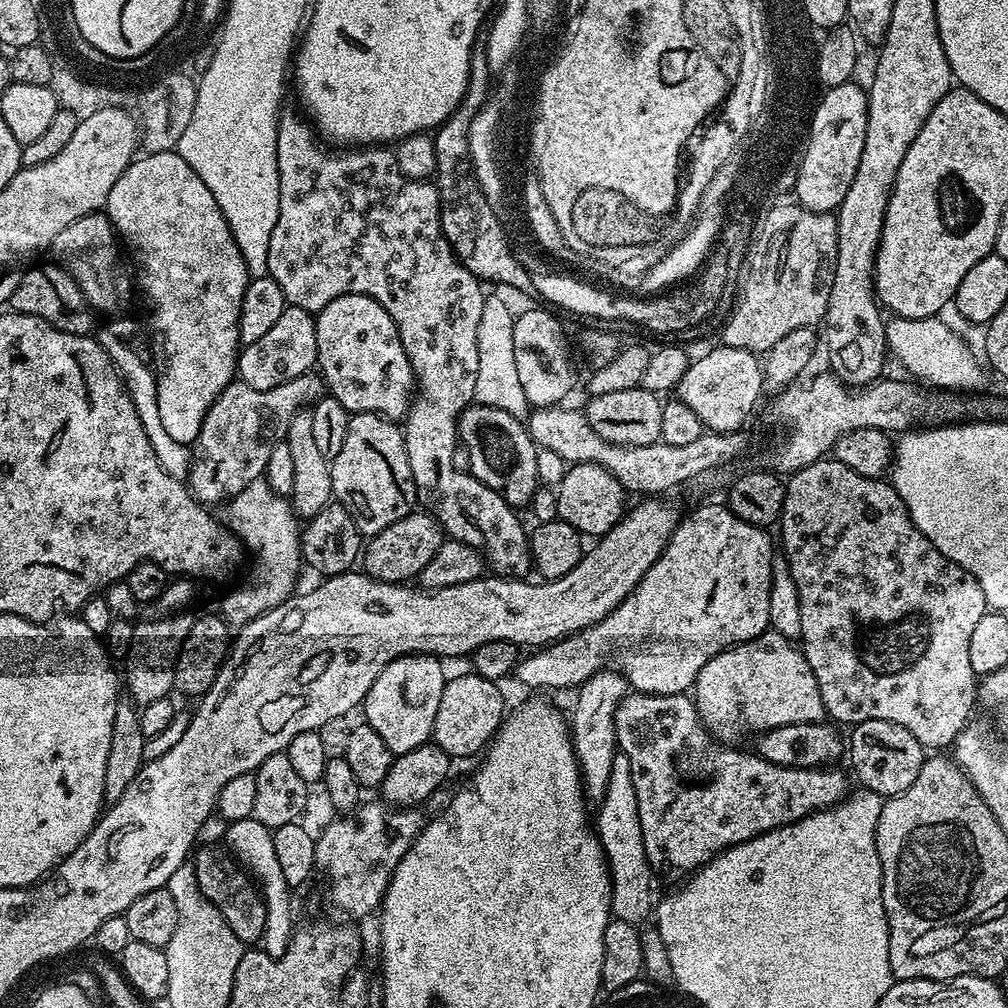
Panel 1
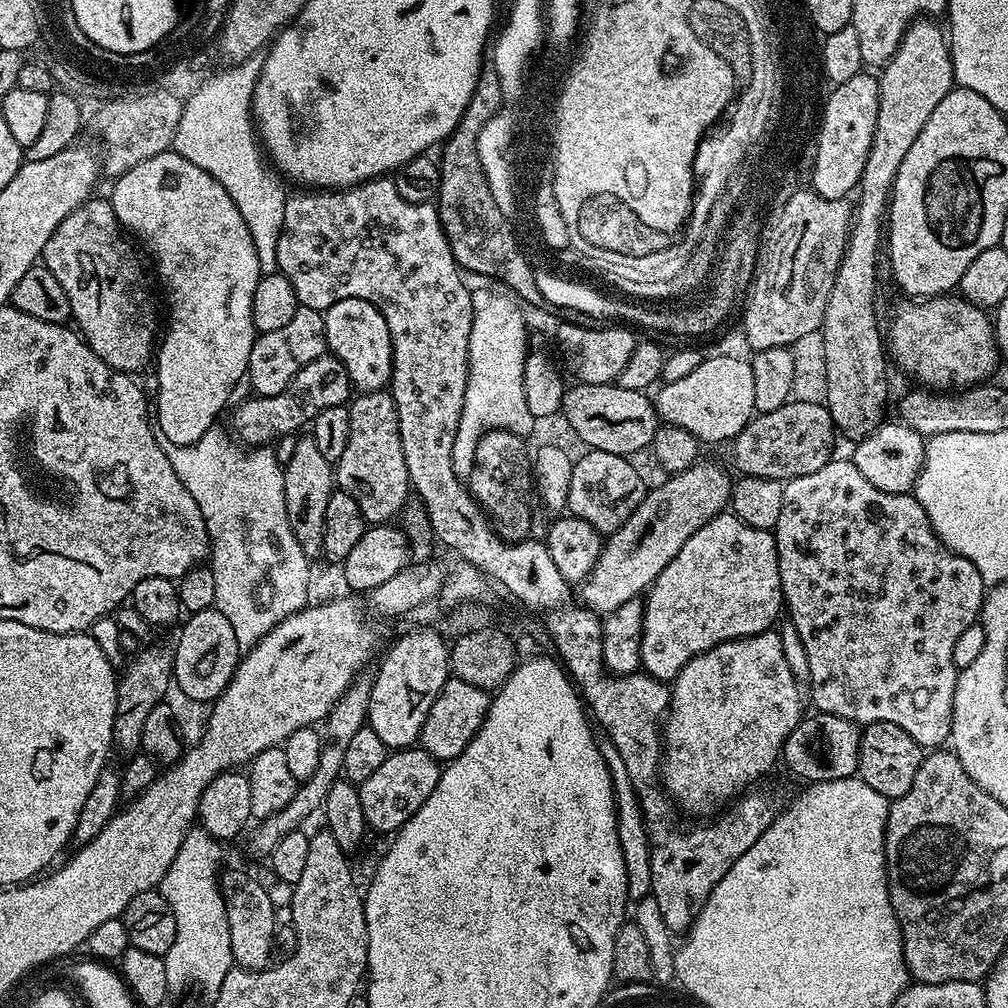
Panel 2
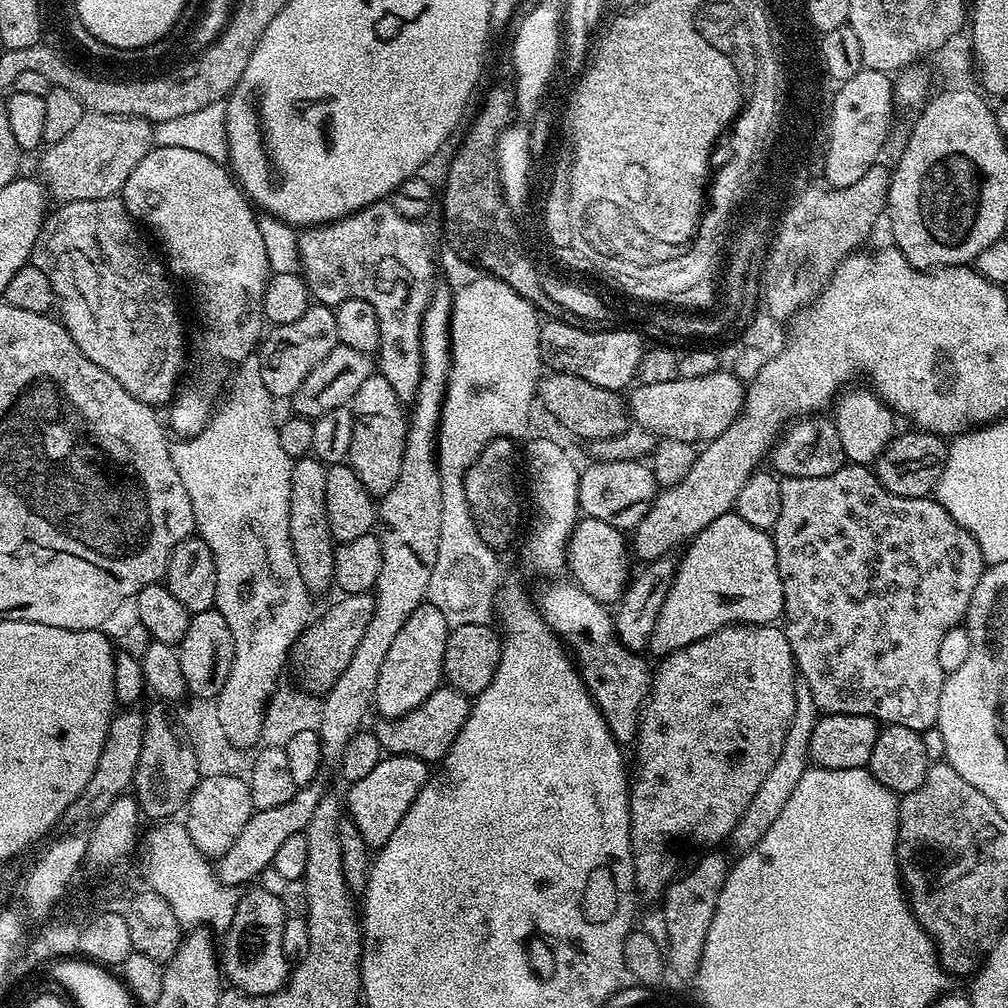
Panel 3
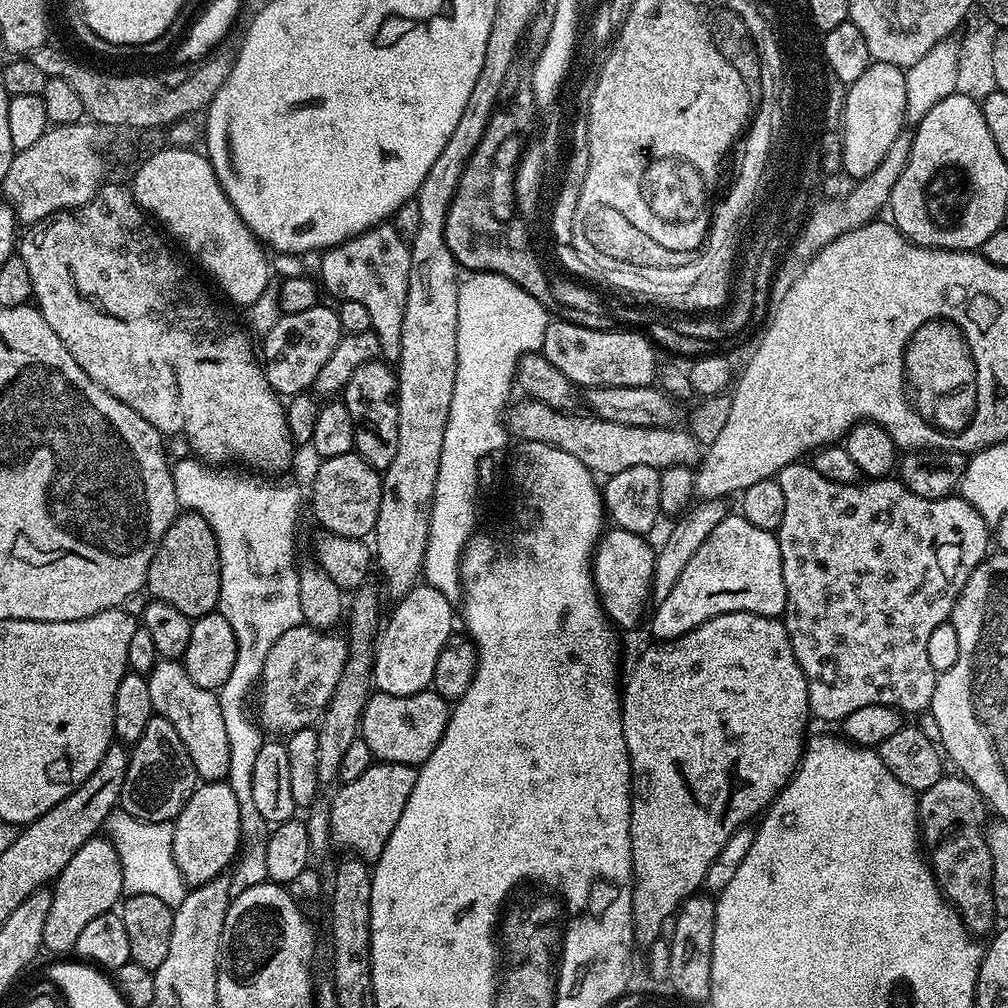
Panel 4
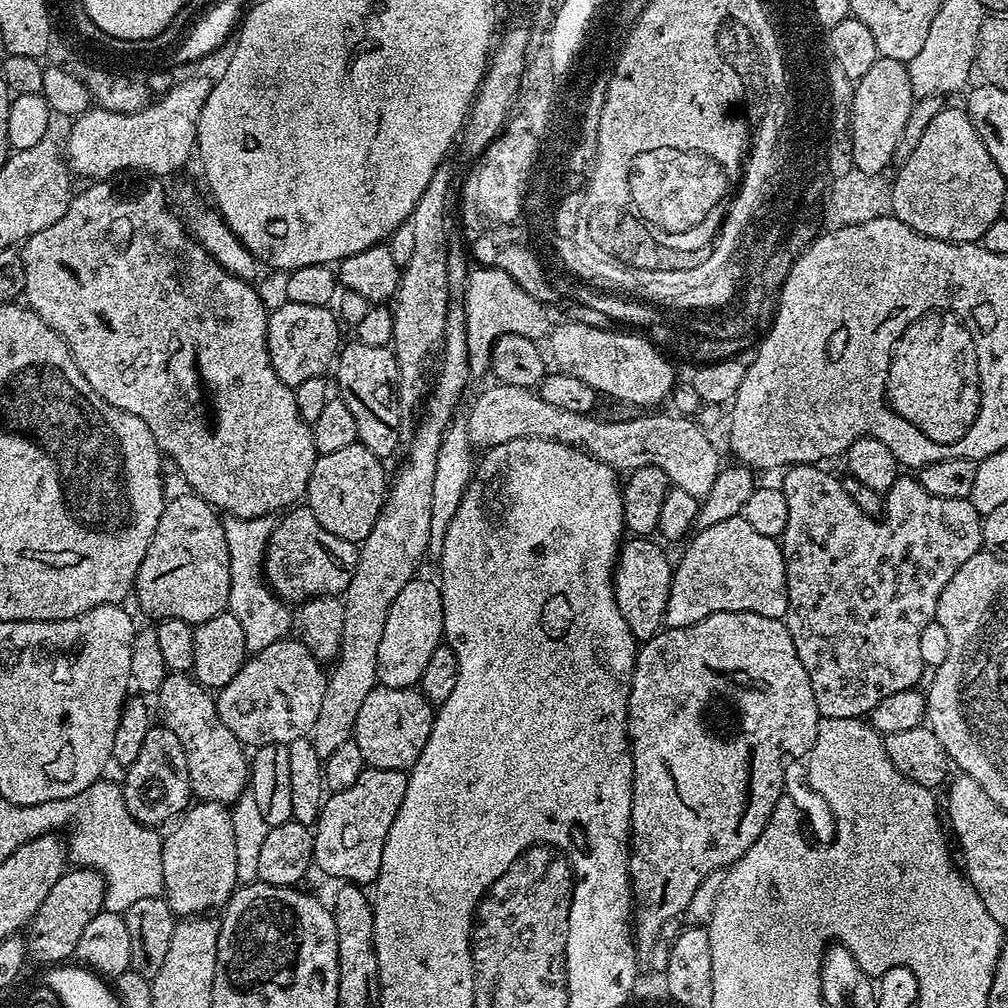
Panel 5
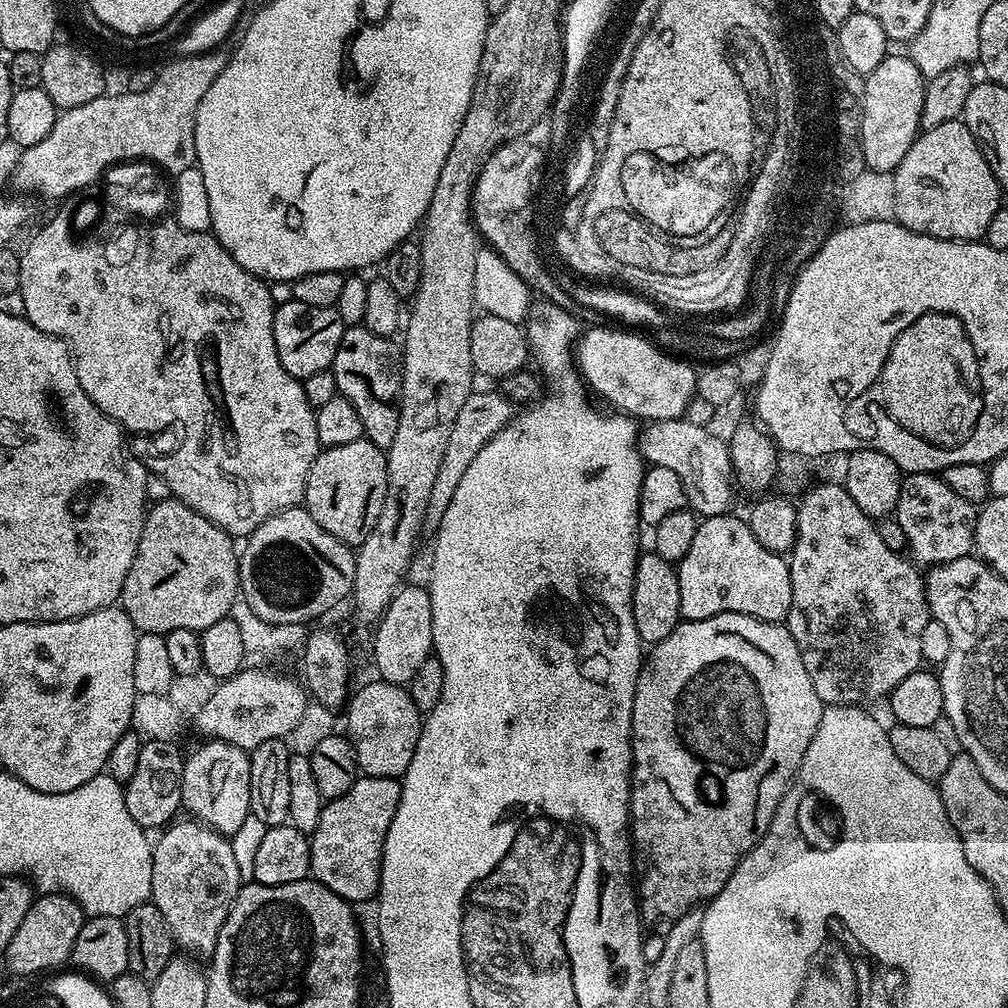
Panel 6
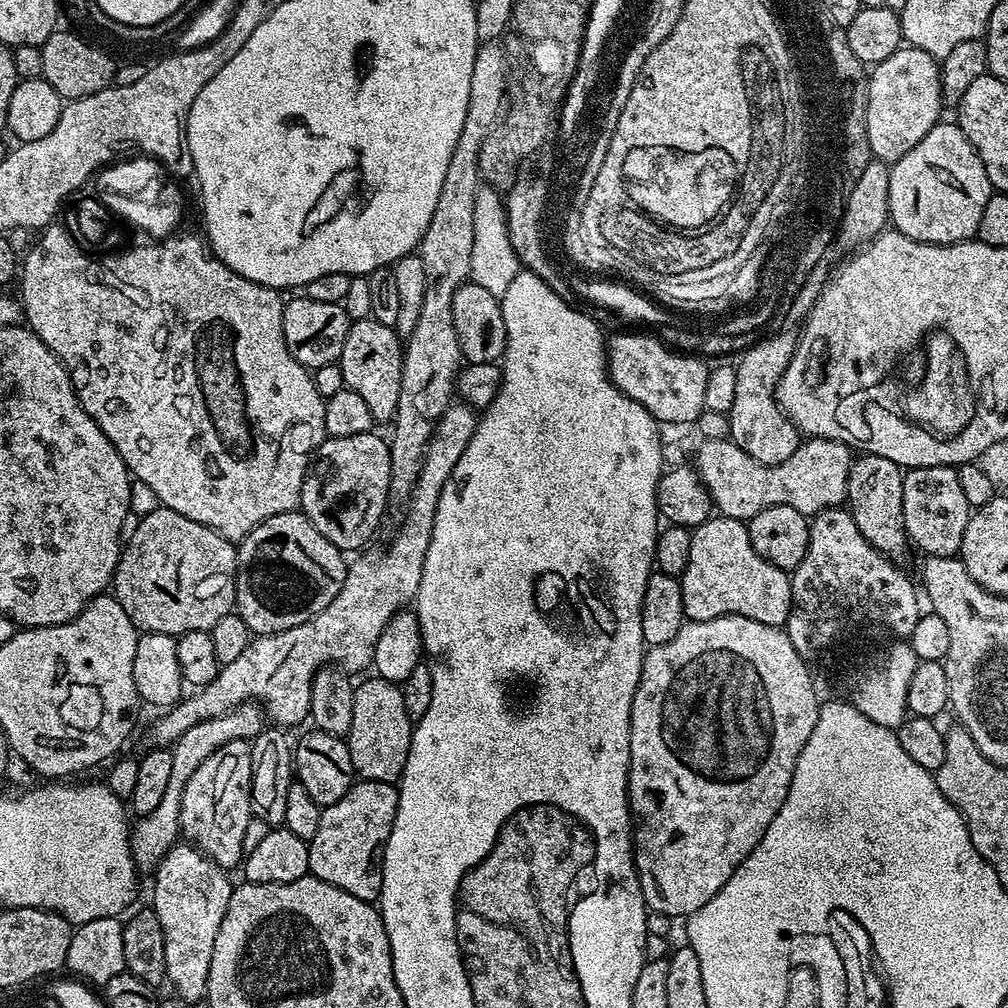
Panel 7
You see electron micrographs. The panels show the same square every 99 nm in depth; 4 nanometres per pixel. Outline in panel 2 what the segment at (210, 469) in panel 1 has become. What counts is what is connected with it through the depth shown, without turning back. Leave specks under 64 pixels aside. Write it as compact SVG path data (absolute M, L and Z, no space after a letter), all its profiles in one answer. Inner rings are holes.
M325 354L314 358L310 366L302 366L286 390L273 396L253 395L252 400L238 405L236 409L233 407L231 431L241 445L268 446L284 436L299 433L299 428L303 424L304 427L311 425L312 419L322 414L322 410L330 410L330 406L339 404L347 405L353 392L352 379L350 374L346 374L346 366L342 366L336 356Z

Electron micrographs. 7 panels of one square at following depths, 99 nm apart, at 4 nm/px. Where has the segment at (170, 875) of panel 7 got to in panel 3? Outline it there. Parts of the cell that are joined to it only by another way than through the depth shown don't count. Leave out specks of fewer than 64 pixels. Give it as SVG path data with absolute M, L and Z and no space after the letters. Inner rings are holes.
M230 776L206 777L192 791L192 797L186 805L188 817L183 817L182 823L188 831L190 842L203 856L218 858L230 850L234 838L238 838L238 833L242 831L242 826L250 822L253 811L248 782Z

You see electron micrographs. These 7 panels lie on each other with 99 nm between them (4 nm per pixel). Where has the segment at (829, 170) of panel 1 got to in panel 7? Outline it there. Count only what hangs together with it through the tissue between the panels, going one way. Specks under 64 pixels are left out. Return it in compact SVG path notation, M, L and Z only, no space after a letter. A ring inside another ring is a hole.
M902 46L890 58L886 58L881 64L875 65L871 69L866 80L868 105L865 108L866 134L870 142L870 150L873 157L883 160L885 164L891 166L896 163L906 150L914 150L926 134L935 124L941 123L940 108L945 107L942 98L942 82L940 81L940 64L937 57L926 54L926 50L918 50L911 46Z

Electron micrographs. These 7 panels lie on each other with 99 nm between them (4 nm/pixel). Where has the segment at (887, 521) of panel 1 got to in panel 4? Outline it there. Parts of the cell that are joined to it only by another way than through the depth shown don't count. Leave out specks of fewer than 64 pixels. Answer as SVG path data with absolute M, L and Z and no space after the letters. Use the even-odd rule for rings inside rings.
M797 462L788 464L778 474L782 495L786 497L786 515L782 517L782 526L778 529L780 553L782 554L782 578L786 582L786 606L784 607L784 628L794 650L794 658L798 658L798 666L808 680L808 707L811 715L820 720L837 720L843 722L854 710L864 706L890 706L901 713L920 712L932 703L937 673L930 666L930 658L926 655L926 645L930 634L937 626L949 623L955 595L944 596L947 588L955 589L964 584L966 578L989 555L990 526L964 501L963 496L953 494L941 500L922 498L914 494L905 484L896 478L872 478L863 484L839 484L833 480L822 478L811 463Z

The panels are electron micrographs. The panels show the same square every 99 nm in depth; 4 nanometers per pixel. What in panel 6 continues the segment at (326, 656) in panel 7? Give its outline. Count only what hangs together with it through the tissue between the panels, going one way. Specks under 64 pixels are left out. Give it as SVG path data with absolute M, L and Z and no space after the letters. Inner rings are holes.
M474 390L466 398L462 411L458 413L458 422L454 422L454 430L450 430L450 442L446 442L446 454L442 458L442 466L438 466L438 478L434 478L434 490L430 490L430 502L426 506L423 531L434 534L442 522L442 514L446 514L446 506L450 506L450 498L454 498L454 490L458 490L458 482L462 482L462 474L466 474L466 466L474 462L478 450L507 426L514 415L514 405L499 391L480 392Z

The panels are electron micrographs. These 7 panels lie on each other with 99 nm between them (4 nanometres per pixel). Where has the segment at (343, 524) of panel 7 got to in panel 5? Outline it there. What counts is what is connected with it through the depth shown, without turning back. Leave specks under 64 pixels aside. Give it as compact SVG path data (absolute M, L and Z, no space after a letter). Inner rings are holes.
M359 442L346 446L344 449L336 451L335 454L317 455L308 479L306 507L312 511L314 518L323 528L330 530L330 534L343 540L363 542L370 534L374 522L380 517L380 512L384 508L386 495L384 464L385 461L381 457L374 455L370 450L366 450L366 446Z

